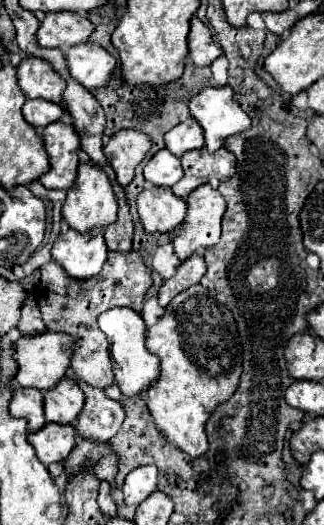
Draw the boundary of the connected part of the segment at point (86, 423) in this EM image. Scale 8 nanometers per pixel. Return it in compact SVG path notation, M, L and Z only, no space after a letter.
M69 367L66 376L72 378L79 384L79 388L85 394L85 406L81 410L81 414L77 416L77 426L75 430L83 436L83 438L91 438L91 440L111 440L115 430L121 428L123 418L125 418L125 410L119 402L111 400L105 396L105 392L101 388L91 388L85 386Z

